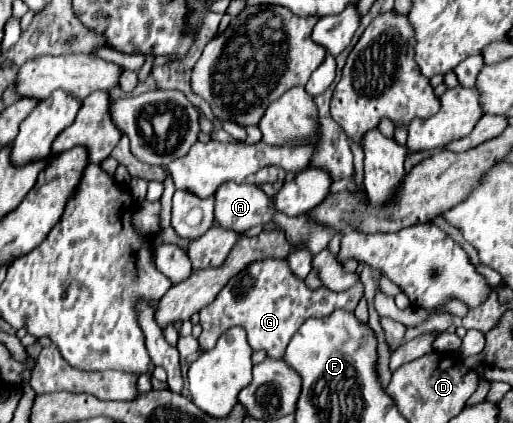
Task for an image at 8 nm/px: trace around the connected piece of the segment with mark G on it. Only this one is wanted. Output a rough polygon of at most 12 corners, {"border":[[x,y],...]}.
{"border":[[286,260],[236,274],[198,312],[206,352],[242,326],[282,360],[308,318],[354,312],[362,282],[310,290]]}

